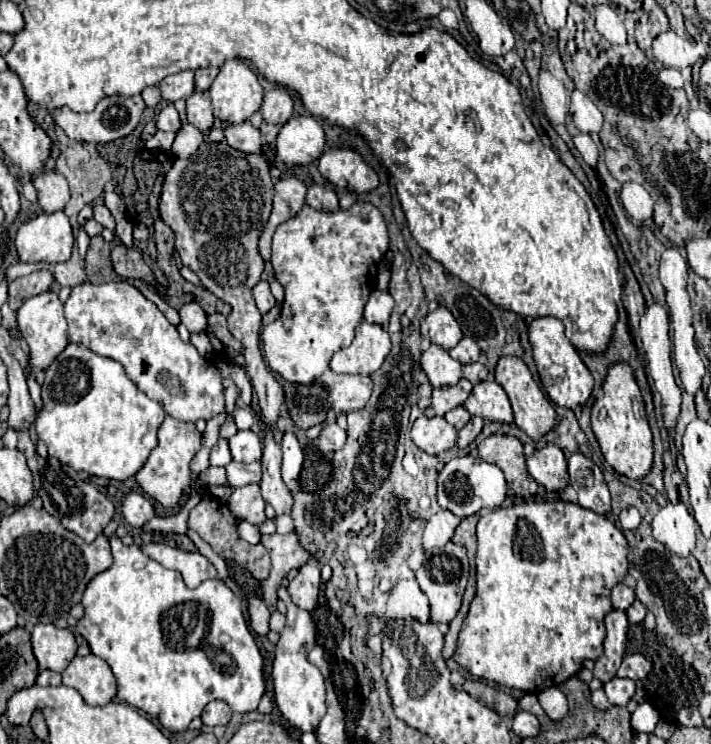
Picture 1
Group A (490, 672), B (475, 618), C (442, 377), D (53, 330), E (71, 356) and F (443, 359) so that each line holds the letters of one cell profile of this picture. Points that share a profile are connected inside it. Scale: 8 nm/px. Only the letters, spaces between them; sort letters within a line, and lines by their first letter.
A B
C F
D
E

